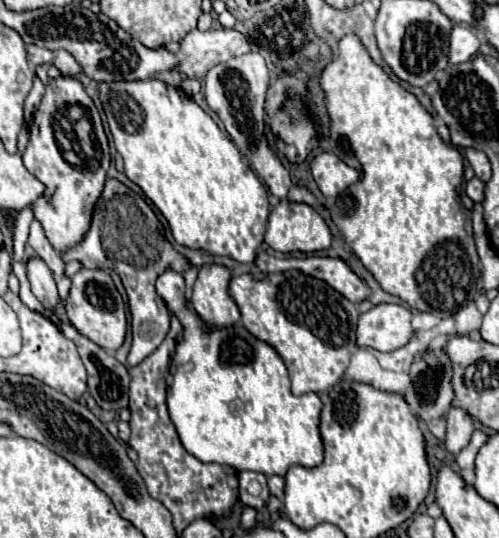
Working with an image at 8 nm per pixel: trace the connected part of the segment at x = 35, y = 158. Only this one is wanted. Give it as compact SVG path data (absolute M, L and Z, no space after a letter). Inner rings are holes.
M70 76L46 84L46 94L30 126L30 142L24 166L46 190L34 202L34 216L42 222L50 244L60 252L76 246L88 232L94 204L98 202L110 166L108 140L92 98L84 86Z

